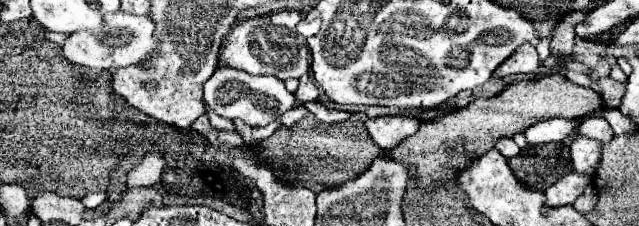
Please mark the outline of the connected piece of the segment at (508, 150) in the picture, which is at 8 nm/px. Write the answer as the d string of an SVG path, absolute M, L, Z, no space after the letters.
M500 137L500 139L496 141L496 149L498 149L504 157L514 157L516 153L520 153L520 147L518 147L512 139L508 139L508 137Z

